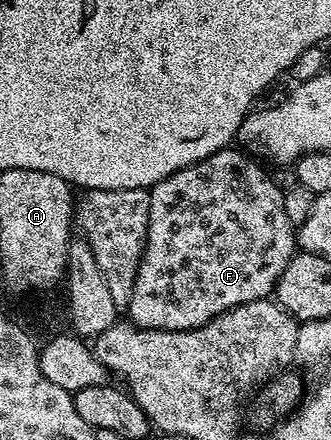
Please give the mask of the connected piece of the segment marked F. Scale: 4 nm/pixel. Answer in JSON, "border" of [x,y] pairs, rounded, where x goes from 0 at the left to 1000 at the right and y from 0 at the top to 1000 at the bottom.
{"border":[[[680,339],[622,357],[607,370],[574,375],[562,384],[538,384],[538,393],[514,393],[489,411],[477,411],[447,434],[453,448],[453,484],[447,486],[447,527],[435,541],[435,573],[417,602],[417,620],[405,630],[405,657],[381,700],[384,723],[414,743],[441,748],[489,748],[492,752],[571,752],[589,743],[622,739],[647,720],[686,707],[704,707],[719,693],[743,693],[755,684],[813,677],[831,664],[834,641],[852,630],[870,595],[900,568],[900,534],[876,493],[858,482],[858,434],[792,382],[758,350],[734,341]]]}

